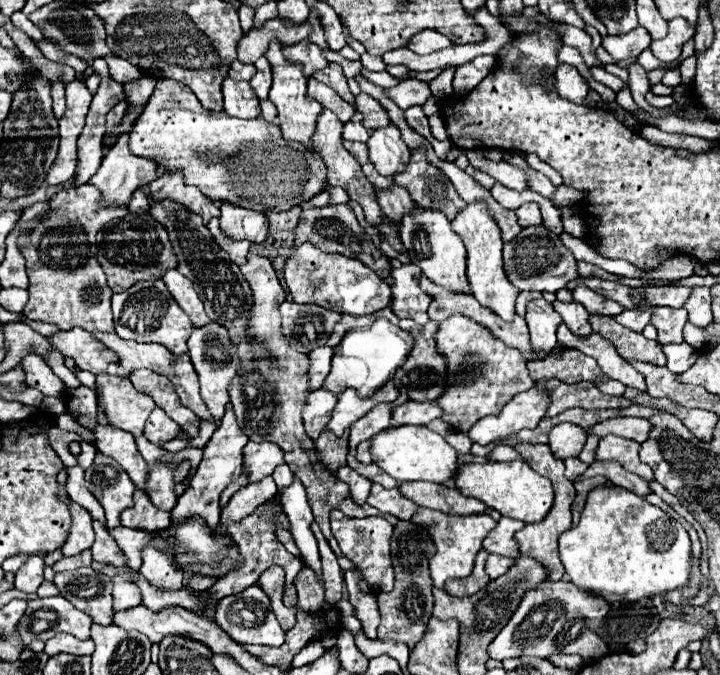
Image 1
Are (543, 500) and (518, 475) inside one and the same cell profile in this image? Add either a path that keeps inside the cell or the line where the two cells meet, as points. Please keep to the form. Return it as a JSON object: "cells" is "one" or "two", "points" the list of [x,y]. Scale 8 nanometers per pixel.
{"cells":"one","points":[[525,492]]}

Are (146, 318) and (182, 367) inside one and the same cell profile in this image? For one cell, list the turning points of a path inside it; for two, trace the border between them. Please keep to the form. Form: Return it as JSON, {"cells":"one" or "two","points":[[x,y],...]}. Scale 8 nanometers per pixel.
{"cells":"two","points":[[115,332],[124,340],[164,345],[176,356],[188,354]]}

